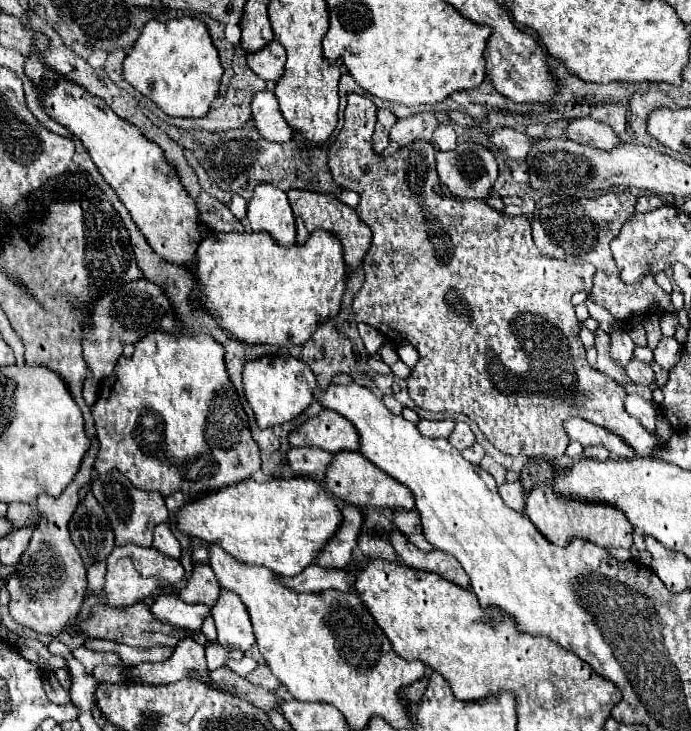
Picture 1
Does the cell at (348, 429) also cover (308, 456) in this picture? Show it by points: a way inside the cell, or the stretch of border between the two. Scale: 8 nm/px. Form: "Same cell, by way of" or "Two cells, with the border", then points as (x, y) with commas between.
Two cells, with the border (291, 446), (319, 447), (319, 449), (324, 449), (325, 451), (330, 451), (334, 454)

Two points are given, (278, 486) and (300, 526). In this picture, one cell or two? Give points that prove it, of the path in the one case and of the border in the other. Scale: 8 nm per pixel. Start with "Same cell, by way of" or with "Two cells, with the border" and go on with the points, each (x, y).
Same cell, by way of (288, 506)

